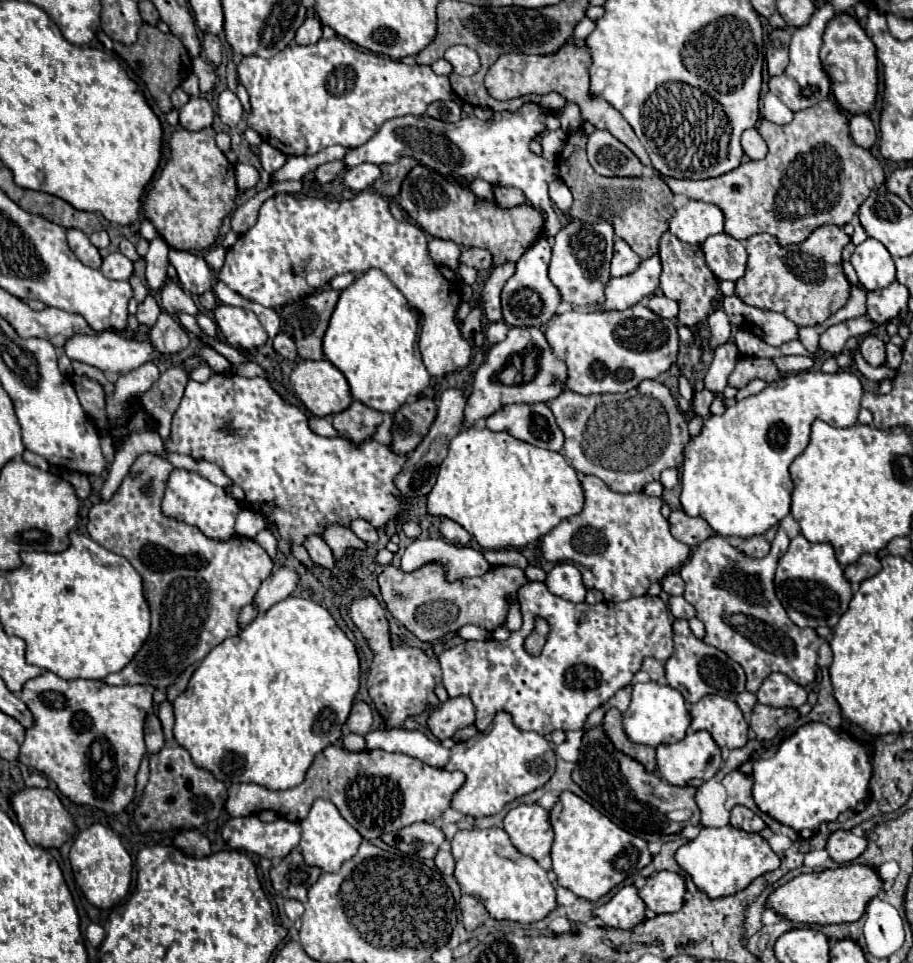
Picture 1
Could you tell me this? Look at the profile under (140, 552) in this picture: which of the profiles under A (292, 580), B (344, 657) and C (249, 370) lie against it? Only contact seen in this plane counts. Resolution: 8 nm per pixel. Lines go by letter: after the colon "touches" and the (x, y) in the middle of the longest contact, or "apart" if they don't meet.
A: touches (260, 585)
B: touches (217, 645)
C: apart

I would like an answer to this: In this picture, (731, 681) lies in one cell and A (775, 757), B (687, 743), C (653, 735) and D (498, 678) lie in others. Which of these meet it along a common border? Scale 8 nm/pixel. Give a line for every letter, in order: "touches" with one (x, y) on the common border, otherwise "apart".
A: apart
B: apart
C: touches (679, 692)
D: touches (672, 641)

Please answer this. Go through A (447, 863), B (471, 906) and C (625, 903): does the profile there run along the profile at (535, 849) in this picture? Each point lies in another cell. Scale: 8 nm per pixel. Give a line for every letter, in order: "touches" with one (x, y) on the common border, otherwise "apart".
A: apart
B: apart
C: apart

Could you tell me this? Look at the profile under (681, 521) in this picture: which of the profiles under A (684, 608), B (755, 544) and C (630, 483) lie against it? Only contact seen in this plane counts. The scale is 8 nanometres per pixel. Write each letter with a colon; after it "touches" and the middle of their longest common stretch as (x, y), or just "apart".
A: apart
B: apart
C: apart

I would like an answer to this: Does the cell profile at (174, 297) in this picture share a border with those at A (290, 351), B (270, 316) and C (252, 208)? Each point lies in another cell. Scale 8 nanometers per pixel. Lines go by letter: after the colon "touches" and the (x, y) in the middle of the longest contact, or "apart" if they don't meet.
A: apart
B: apart
C: apart

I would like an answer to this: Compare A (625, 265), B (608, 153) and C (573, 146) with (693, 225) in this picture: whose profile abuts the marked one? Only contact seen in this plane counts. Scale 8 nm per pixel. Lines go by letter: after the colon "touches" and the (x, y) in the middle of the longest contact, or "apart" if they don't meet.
A: apart
B: apart
C: touches (669, 219)

